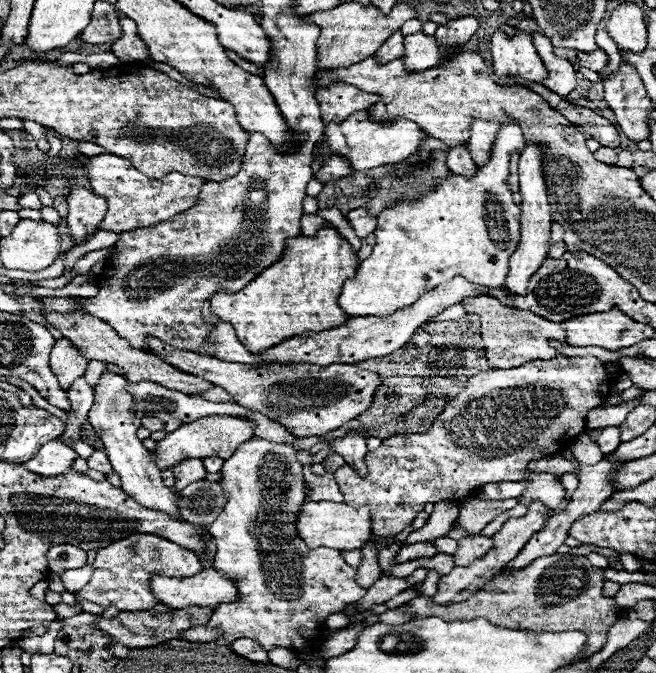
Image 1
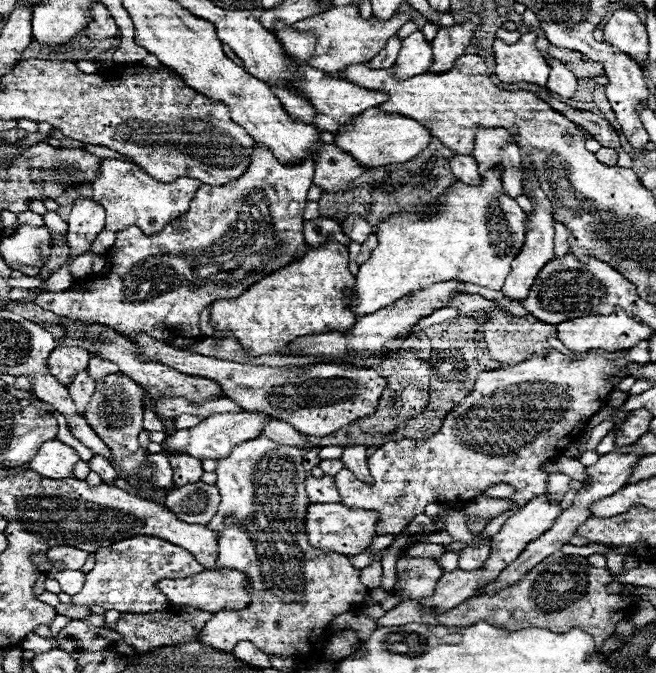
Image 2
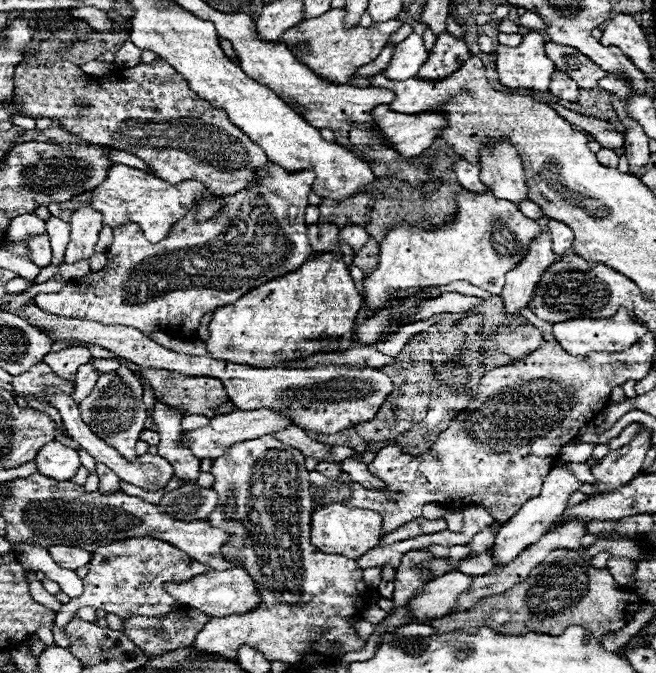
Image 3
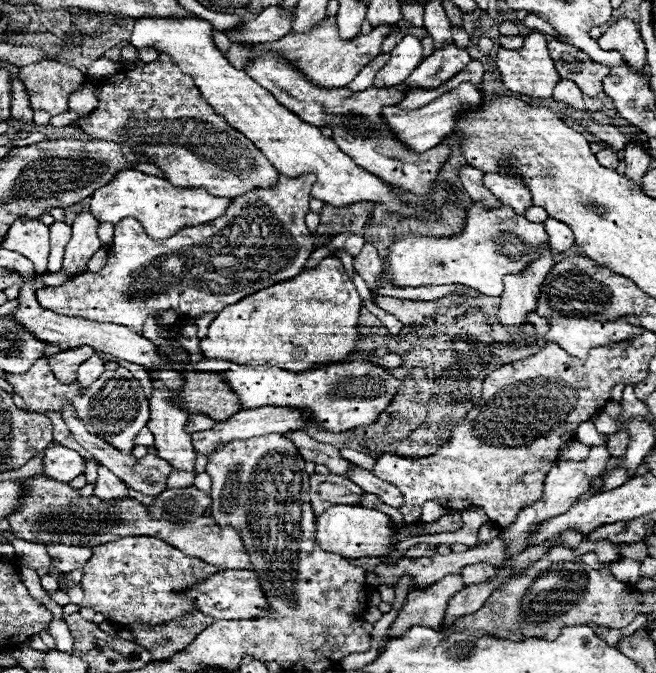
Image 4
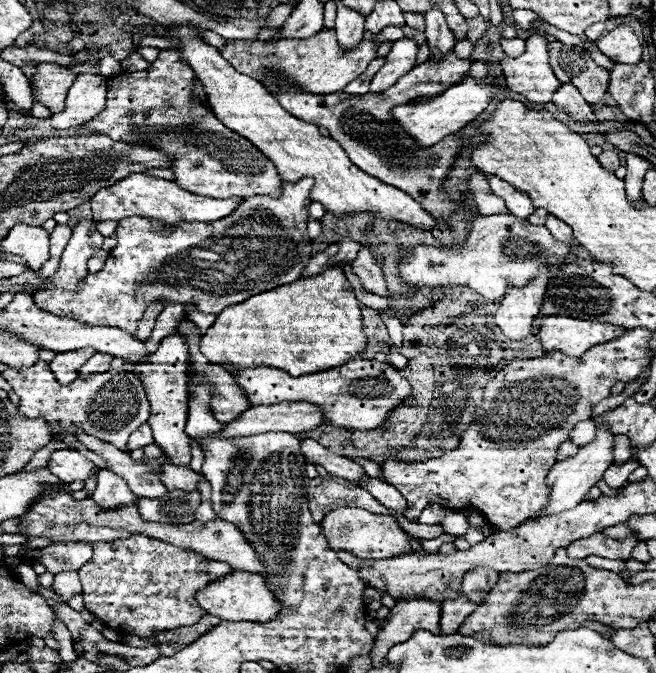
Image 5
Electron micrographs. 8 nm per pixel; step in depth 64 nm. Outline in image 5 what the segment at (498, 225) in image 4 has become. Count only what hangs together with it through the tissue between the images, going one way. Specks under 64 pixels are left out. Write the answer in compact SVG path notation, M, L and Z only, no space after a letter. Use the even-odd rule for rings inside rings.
M512 214L476 216L474 228L464 246L416 246L412 250L402 250L400 278L408 284L468 286L488 300L502 300L506 288L528 286L538 276L542 264L548 264L548 268L554 264L568 264L572 250L574 242L560 242L544 226L532 226Z

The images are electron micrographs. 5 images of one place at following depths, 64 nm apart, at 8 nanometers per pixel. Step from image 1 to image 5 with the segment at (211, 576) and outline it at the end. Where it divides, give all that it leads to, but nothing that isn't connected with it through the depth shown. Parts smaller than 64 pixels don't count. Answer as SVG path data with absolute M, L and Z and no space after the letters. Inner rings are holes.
M232 572L218 582L208 584L204 590L196 594L198 604L212 616L218 616L228 622L270 622L278 618L280 610L284 608L282 602L272 594L266 580L252 572Z

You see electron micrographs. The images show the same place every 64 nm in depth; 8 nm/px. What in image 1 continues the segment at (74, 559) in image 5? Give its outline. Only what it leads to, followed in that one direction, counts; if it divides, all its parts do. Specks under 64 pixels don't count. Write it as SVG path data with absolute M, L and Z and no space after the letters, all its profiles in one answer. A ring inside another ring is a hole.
M70 544L52 546L48 550L48 568L54 574L60 574L70 568L82 568L86 566L86 550Z

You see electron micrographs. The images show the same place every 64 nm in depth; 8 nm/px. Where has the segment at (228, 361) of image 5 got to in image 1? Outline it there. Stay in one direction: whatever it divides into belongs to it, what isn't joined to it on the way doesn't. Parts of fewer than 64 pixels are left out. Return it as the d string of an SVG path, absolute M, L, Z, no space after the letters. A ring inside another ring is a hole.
M322 228L316 238L308 238L308 236L290 238L282 260L278 260L274 266L266 268L246 288L242 288L236 294L214 294L210 298L212 314L218 316L220 322L232 324L240 342L252 354L260 354L284 340L294 338L308 330L322 332L322 330L344 326L346 320L350 320L350 316L338 306L338 296L342 292L344 282L352 280L352 276L356 274L354 264L360 264L360 260L352 252L352 246L346 240L338 238L338 232L334 228Z

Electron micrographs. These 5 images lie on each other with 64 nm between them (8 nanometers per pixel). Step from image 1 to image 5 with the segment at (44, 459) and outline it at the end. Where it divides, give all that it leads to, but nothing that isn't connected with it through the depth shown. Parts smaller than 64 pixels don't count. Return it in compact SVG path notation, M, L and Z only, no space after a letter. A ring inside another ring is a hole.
M56 450L56 452L52 452L48 468L64 484L70 484L74 480L86 482L92 474L98 474L98 470L100 470L86 456L82 456L78 450Z

